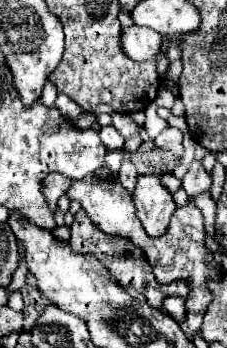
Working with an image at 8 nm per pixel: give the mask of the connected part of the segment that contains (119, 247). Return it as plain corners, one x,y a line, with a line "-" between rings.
79,210
75,214
75,222
71,226
71,238
69,238
69,246
73,248
73,252
81,252
81,254
93,254
101,260
101,264
105,264
111,272
111,276
121,284
121,286
131,286
137,292
141,292
149,306
153,308
163,308
163,300
167,296
179,296
185,300
185,296
189,296
189,282
173,282
173,284
159,284
157,278
153,276
153,268
149,266
149,260
145,260
145,254
141,254
141,248
137,248
131,240
119,238
119,236
109,236
105,232
101,232
85,214
85,210

